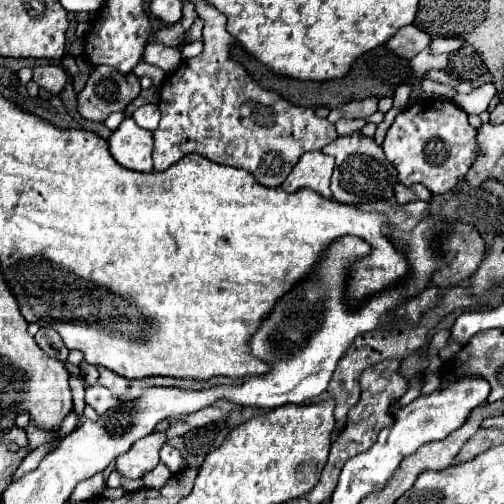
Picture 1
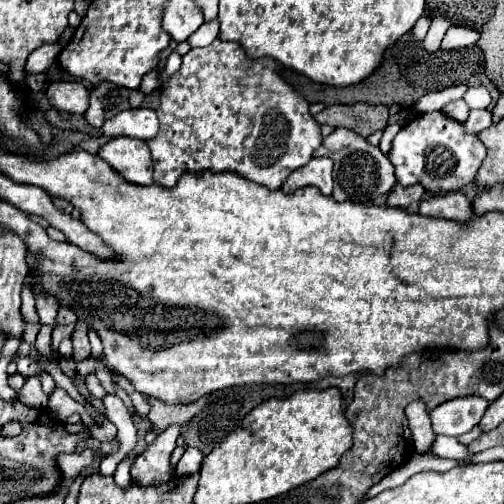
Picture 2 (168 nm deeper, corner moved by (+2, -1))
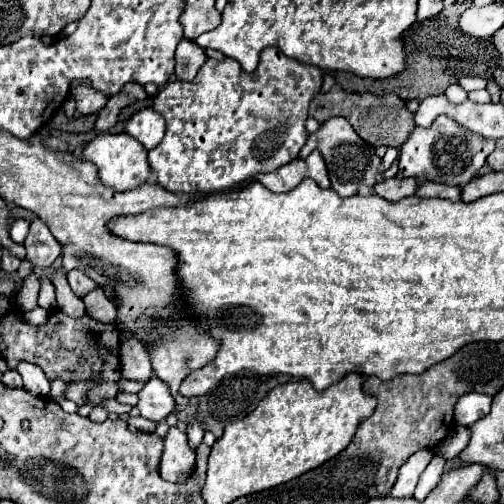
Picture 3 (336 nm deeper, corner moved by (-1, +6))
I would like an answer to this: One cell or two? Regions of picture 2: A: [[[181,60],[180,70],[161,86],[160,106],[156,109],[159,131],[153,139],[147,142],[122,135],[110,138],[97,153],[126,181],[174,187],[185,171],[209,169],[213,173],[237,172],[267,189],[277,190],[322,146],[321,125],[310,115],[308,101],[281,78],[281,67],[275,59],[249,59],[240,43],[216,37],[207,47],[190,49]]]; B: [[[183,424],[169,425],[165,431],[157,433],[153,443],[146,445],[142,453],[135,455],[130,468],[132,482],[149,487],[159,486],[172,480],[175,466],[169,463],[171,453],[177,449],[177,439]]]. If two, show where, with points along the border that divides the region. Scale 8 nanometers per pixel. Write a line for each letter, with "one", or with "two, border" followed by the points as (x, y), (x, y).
A: two, border (149, 142), (148, 149), (150, 151), (153, 181)
B: one

